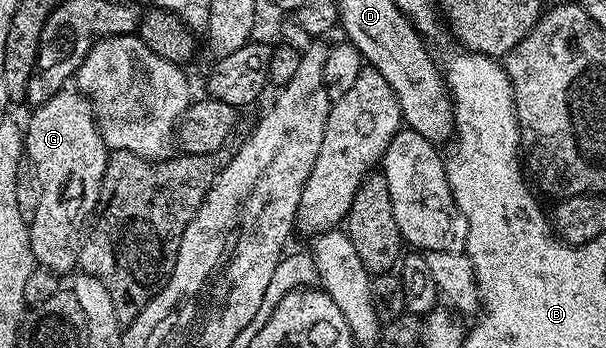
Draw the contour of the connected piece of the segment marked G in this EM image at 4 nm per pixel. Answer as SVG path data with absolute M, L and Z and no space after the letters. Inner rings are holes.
M65 89L59 91L50 101L31 112L28 127L23 128L24 149L26 158L34 161L42 181L42 202L38 205L38 213L34 213L34 221L30 224L30 249L39 266L55 273L77 270L80 261L80 250L84 244L86 224L90 216L97 210L100 202L100 186L104 184L104 174L108 164L110 149L100 135L96 117L92 113L92 103L88 96L81 95L79 90Z

